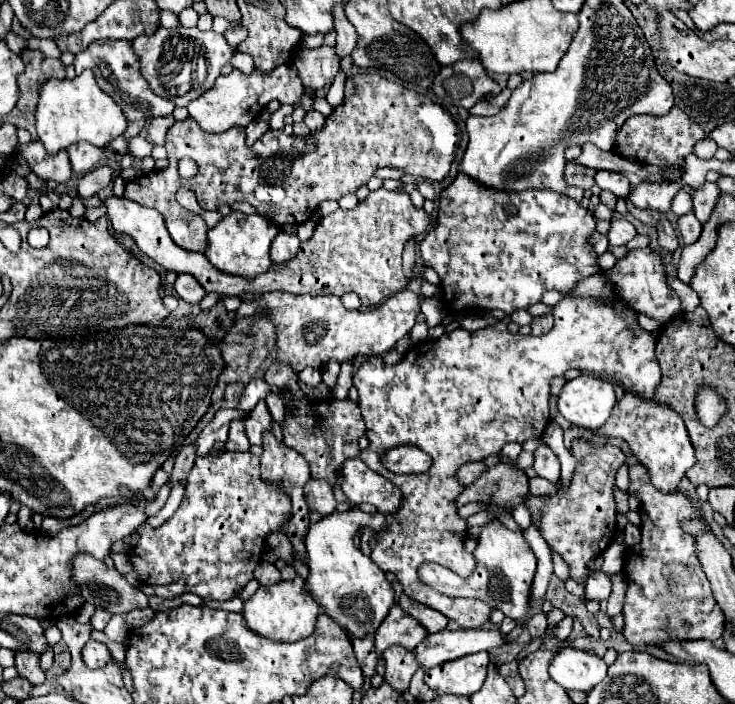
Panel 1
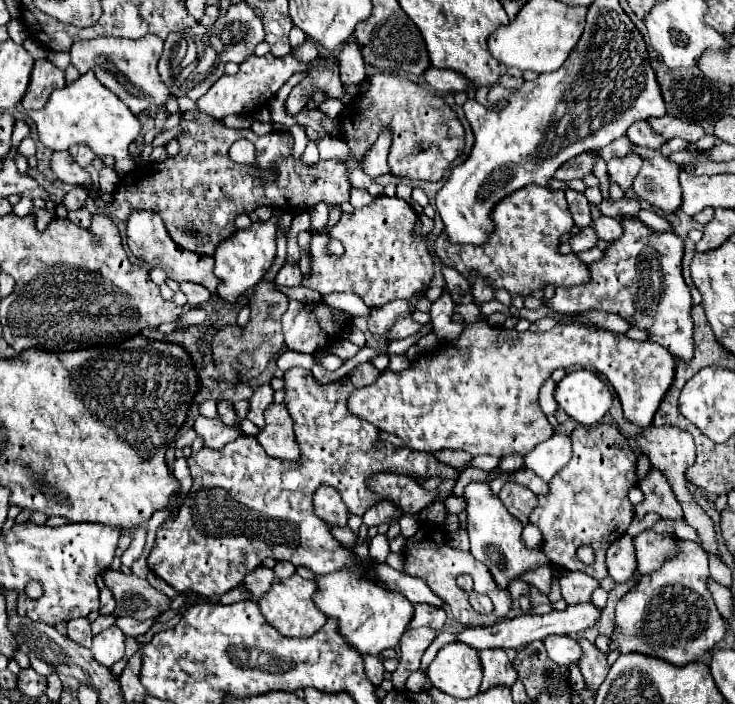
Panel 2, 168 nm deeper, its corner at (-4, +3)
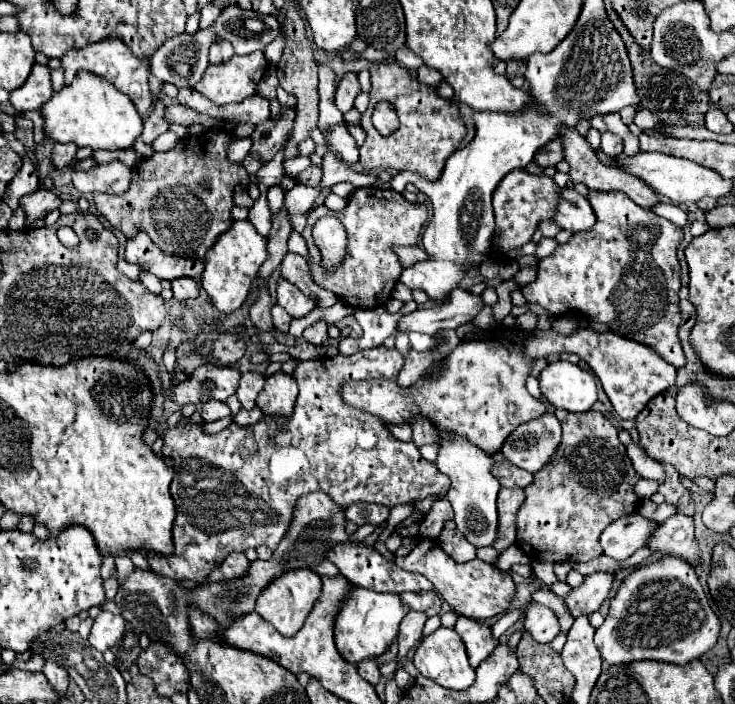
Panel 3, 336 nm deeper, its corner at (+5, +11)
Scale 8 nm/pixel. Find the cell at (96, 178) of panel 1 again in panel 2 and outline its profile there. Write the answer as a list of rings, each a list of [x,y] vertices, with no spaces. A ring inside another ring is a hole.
[[[72,188],[64,198],[62,198],[62,206],[70,212],[70,210],[78,210],[84,206],[88,192],[84,188]]]

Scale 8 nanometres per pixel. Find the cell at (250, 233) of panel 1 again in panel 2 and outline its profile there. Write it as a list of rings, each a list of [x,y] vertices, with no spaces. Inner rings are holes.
[[[274,209],[272,217],[268,222],[254,222],[246,230],[238,230],[228,240],[222,240],[218,244],[214,260],[214,274],[220,278],[222,284],[218,284],[218,296],[230,304],[238,302],[242,294],[246,294],[258,280],[264,278],[264,274],[270,270],[274,258],[276,258],[276,222],[283,214],[282,210]]]

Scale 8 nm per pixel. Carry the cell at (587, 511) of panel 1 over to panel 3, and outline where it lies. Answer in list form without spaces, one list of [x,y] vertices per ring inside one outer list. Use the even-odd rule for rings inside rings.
[[[557,408],[555,416],[563,426],[563,440],[551,462],[535,474],[533,484],[525,488],[525,502],[517,512],[517,544],[539,562],[589,562],[603,554],[599,536],[617,518],[633,514],[639,508],[639,498],[633,494],[633,484],[639,474],[633,470],[625,446],[617,438],[617,428],[595,410],[573,414]]]

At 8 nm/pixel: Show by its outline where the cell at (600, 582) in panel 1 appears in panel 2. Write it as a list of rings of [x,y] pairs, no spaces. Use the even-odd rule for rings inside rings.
[[[624,534],[610,544],[606,550],[608,574],[620,584],[634,576],[636,572],[636,548],[632,544],[632,536]]]

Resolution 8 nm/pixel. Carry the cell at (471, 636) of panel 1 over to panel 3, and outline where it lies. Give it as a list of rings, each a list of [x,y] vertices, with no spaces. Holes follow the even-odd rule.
[[[595,572],[591,576],[585,576],[583,584],[579,588],[573,588],[565,596],[565,606],[569,608],[571,616],[577,618],[597,612],[611,590],[611,582],[613,582],[613,574],[605,574],[605,572]]]

